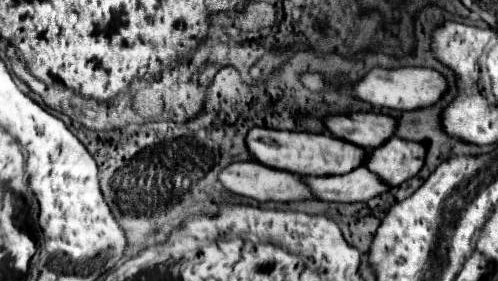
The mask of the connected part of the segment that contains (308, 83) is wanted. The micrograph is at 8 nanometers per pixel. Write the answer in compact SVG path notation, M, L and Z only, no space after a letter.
M302 74L302 82L312 92L324 90L324 82L322 82L322 76L320 74Z

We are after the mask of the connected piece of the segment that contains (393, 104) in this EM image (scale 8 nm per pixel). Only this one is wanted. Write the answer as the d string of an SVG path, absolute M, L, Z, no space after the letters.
M374 68L366 74L366 78L358 80L352 88L352 96L370 102L374 106L384 106L384 108L394 108L394 110L418 110L418 108L428 108L434 106L448 90L446 78L432 70L432 68L398 68L398 70L384 70L384 68Z

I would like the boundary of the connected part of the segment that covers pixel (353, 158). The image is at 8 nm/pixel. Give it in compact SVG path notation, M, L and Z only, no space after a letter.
M252 128L246 136L248 148L254 158L264 166L294 172L298 176L340 176L358 166L364 166L368 152L332 134L306 134L306 132L278 132L270 128Z

